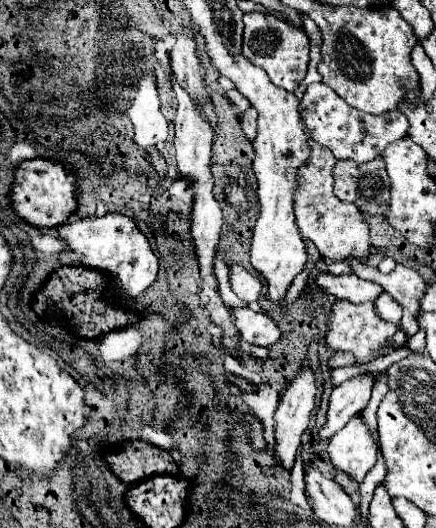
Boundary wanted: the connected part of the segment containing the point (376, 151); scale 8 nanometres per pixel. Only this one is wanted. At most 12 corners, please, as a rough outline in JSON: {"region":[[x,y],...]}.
{"region":[[325,83],[307,87],[303,119],[337,159],[365,163],[407,137],[403,113],[353,109]]}

